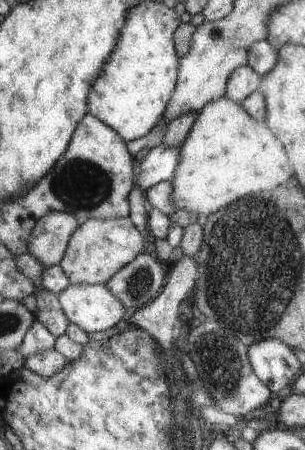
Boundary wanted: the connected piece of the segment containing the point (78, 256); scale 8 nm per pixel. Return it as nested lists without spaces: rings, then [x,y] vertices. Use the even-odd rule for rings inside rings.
[[[127,216],[107,219],[91,218],[84,224],[80,224],[73,234],[61,266],[67,272],[72,284],[106,285],[141,250],[143,250],[143,238]]]

